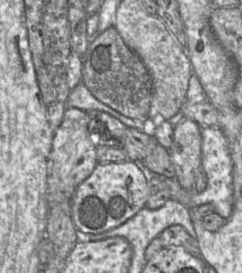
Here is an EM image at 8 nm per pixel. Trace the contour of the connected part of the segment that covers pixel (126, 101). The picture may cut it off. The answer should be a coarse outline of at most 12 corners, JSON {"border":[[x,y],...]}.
{"border":[[110,27],[90,40],[82,81],[126,117],[150,116],[152,78]]}

